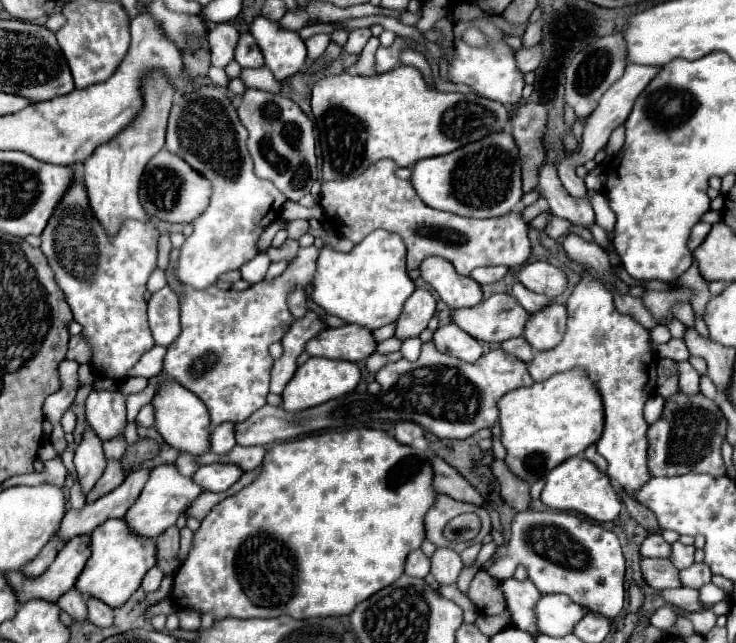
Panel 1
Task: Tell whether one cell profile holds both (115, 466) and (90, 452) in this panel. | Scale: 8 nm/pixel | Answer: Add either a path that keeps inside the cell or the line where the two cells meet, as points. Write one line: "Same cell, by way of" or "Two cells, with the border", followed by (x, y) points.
Two cells, with the border (86, 497), (94, 489), (94, 486), (98, 483), (98, 480), (104, 475), (104, 472), (107, 468), (107, 459)

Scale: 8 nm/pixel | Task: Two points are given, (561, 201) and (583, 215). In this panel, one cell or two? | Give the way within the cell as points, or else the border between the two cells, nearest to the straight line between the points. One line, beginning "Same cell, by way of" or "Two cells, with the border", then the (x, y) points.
Same cell, by way of (581, 221)

